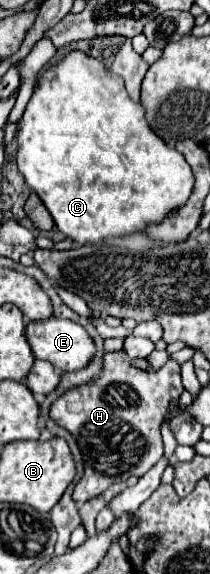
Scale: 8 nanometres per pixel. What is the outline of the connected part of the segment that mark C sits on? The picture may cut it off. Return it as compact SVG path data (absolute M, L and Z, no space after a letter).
M80 50L66 54L56 68L42 74L16 138L16 162L26 184L44 200L56 228L78 244L96 244L112 236L146 232L148 226L160 224L164 216L184 206L194 188L194 174L188 162L150 130L142 104L130 100L124 80L108 72L102 60L90 58Z

